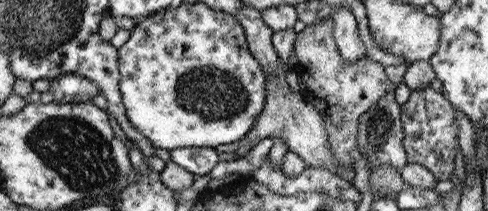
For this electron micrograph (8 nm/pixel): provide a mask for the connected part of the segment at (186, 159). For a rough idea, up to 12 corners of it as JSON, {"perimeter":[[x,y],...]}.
{"perimeter":[[176,148],[171,162],[195,176],[218,162],[213,148]]}

